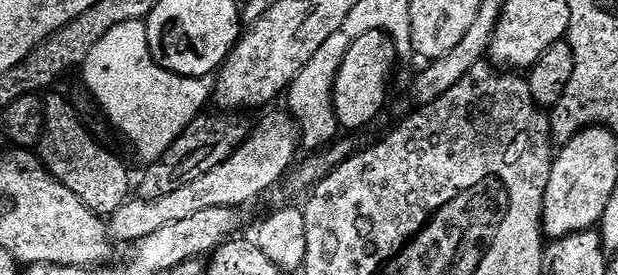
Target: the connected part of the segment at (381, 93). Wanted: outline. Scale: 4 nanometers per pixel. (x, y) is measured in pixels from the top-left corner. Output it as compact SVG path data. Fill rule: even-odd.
M380 29L361 35L361 39L349 47L349 55L345 55L335 80L335 114L344 130L359 129L382 111L383 100L387 97L387 80L391 77L391 64L396 64L396 61L395 42Z

